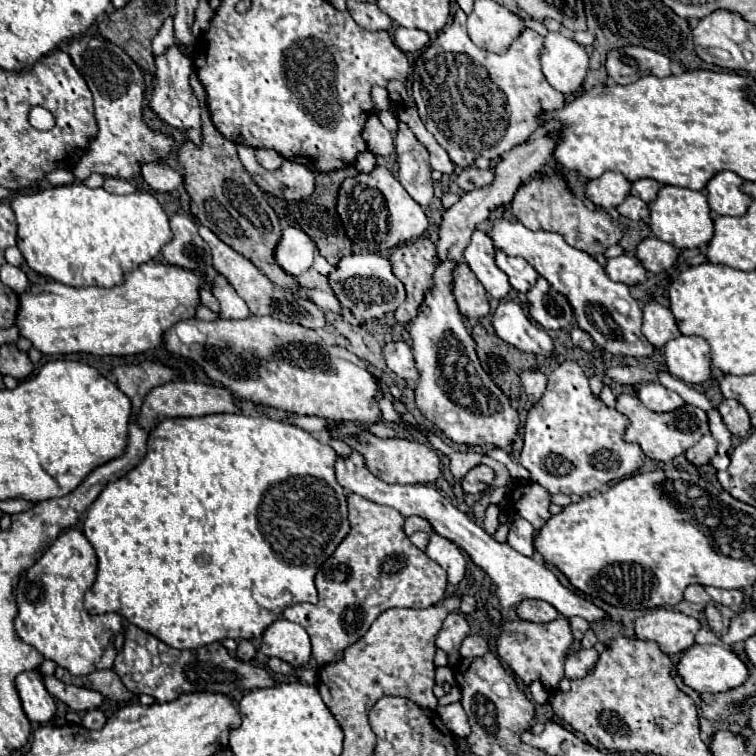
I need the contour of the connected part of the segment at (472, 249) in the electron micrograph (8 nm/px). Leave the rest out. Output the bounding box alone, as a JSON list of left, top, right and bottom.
[464,231,512,301]

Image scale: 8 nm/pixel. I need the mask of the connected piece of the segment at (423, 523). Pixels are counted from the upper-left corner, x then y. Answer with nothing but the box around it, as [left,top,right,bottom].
[404,517,434,535]

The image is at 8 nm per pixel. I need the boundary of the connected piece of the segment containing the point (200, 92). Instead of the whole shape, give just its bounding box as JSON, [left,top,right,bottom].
[178,73,298,289]

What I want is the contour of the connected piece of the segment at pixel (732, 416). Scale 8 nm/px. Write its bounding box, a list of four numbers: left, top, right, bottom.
[718,399,752,439]

